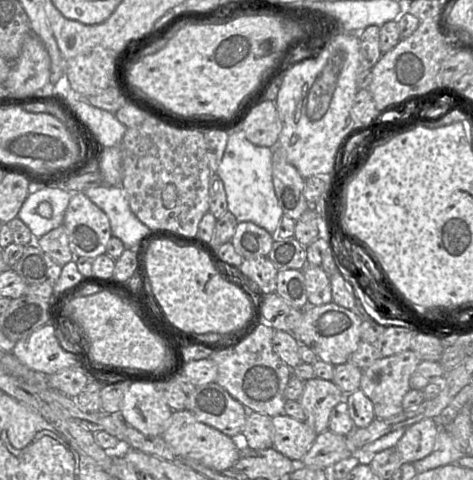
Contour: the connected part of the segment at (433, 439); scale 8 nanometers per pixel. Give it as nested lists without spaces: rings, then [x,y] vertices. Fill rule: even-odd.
[[[432,418],[407,427],[395,447],[403,462],[414,463],[431,454],[437,446],[438,431],[439,426]]]

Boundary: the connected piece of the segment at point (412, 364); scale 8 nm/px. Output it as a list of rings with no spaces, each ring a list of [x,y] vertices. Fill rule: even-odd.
[[[406,350],[389,357],[381,357],[368,368],[361,369],[360,389],[372,401],[376,418],[390,418],[403,411],[403,398],[411,389],[410,377],[420,362],[421,360],[412,350]]]

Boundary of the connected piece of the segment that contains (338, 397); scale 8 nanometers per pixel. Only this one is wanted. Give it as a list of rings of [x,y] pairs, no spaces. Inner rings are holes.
[[[320,378],[305,381],[304,390],[299,399],[306,423],[317,434],[328,429],[332,409],[345,399],[345,394],[333,382]]]

